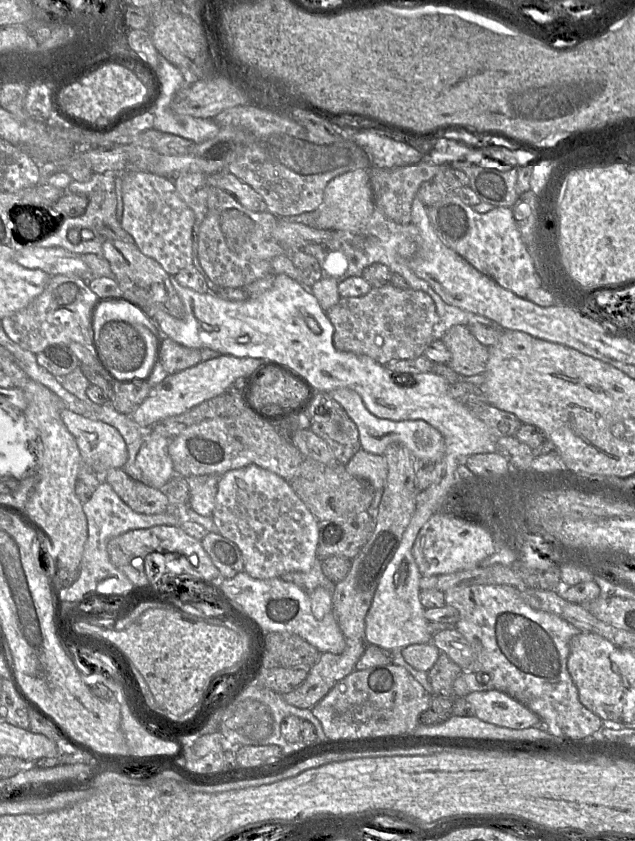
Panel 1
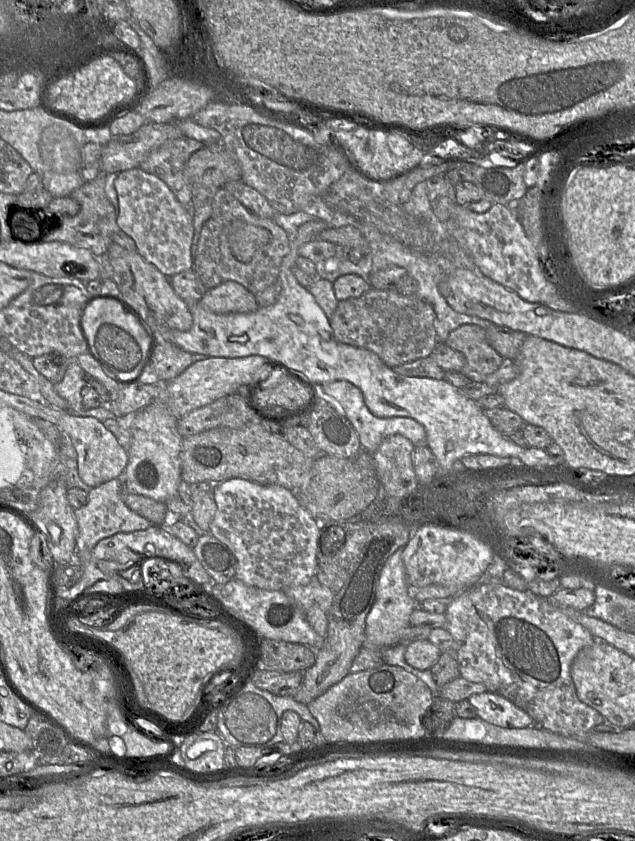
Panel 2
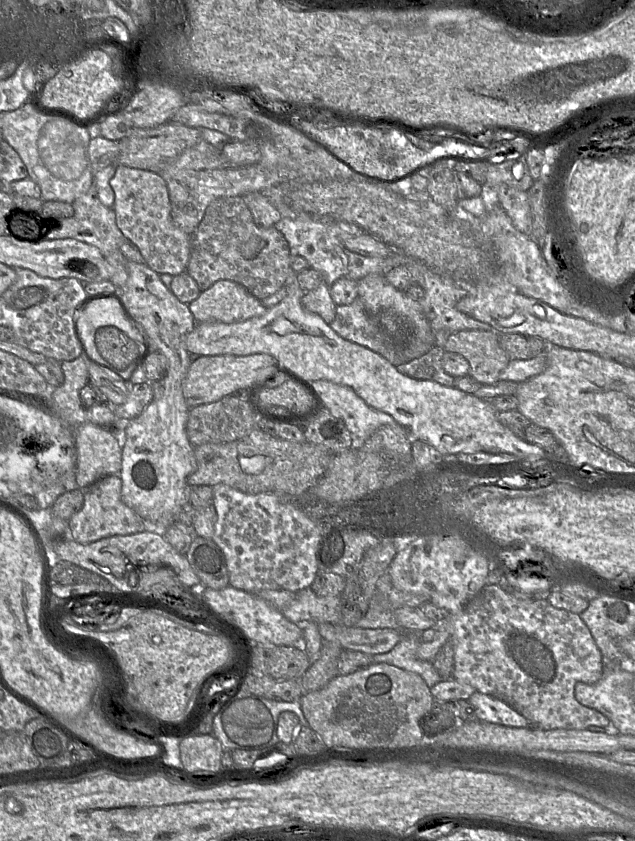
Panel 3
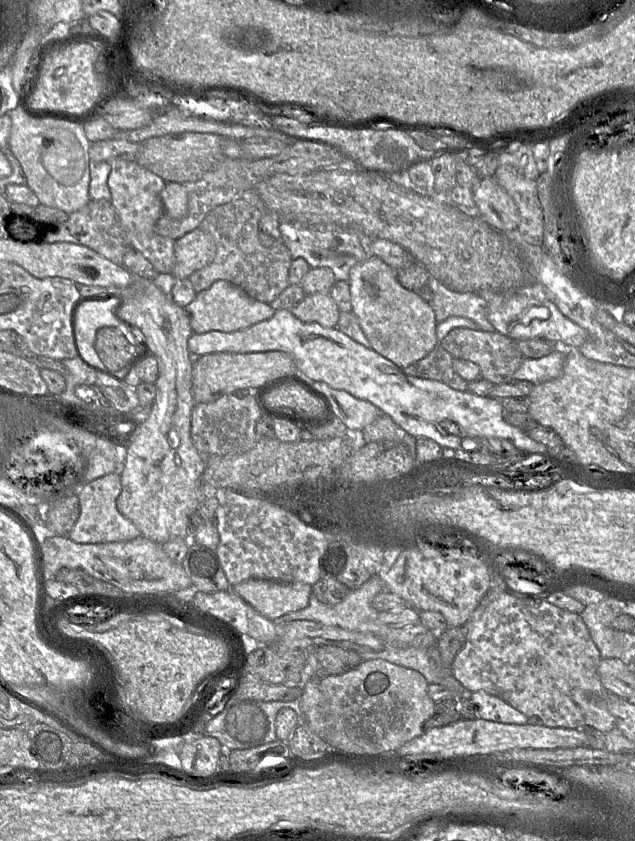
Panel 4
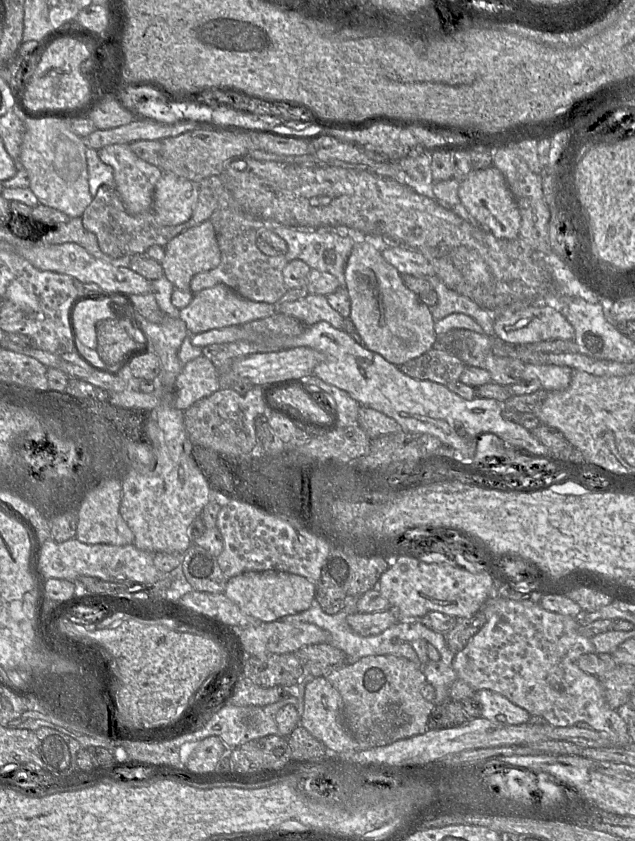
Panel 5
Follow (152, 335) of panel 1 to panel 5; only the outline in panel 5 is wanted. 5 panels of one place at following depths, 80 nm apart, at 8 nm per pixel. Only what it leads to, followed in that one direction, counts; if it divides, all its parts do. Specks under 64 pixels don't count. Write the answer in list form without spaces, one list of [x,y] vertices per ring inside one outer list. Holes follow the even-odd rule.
[[[114,299],[85,300],[78,303],[71,316],[71,326],[77,352],[91,366],[110,373],[117,373],[124,360],[139,349],[134,329],[129,320],[118,317]]]

